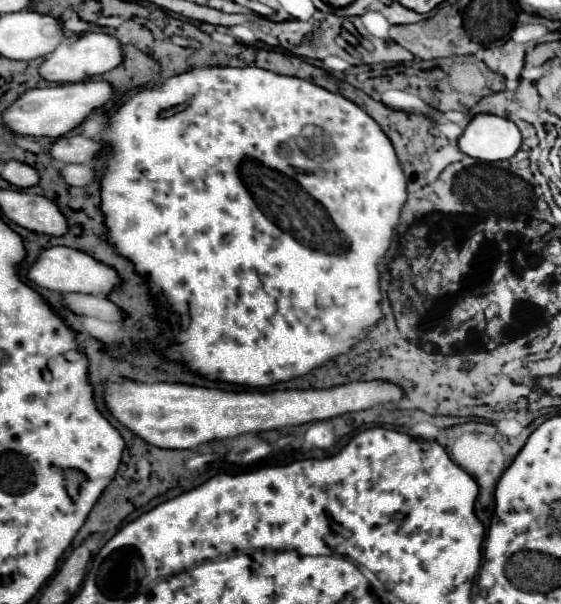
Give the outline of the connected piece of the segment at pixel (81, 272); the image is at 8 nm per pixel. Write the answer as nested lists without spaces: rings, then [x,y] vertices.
[[[50,247],[40,253],[38,261],[32,265],[28,279],[36,285],[62,293],[84,293],[84,295],[100,295],[106,297],[116,289],[116,271],[102,261],[96,261],[92,255],[70,249],[70,247]]]

